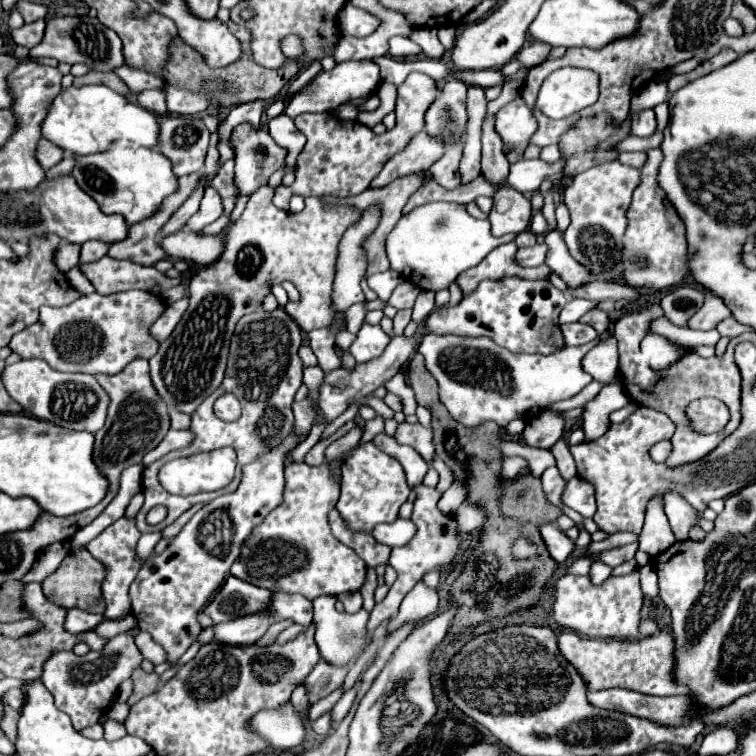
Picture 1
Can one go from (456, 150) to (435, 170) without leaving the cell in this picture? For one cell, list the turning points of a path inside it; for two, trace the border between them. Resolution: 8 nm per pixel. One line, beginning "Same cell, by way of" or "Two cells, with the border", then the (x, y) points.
Same cell, by way of (445, 161)

